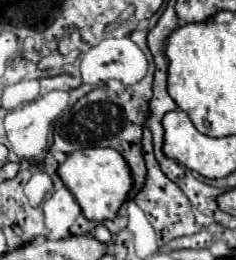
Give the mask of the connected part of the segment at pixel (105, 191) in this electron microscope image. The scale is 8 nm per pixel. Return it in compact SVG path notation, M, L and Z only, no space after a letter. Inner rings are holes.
M85 148L77 150L67 156L63 164L57 168L59 178L67 186L67 190L75 196L77 204L83 210L83 216L93 222L103 222L107 218L113 218L123 204L127 192L133 186L133 178L129 174L129 166L125 166L125 160L121 154L113 148Z

